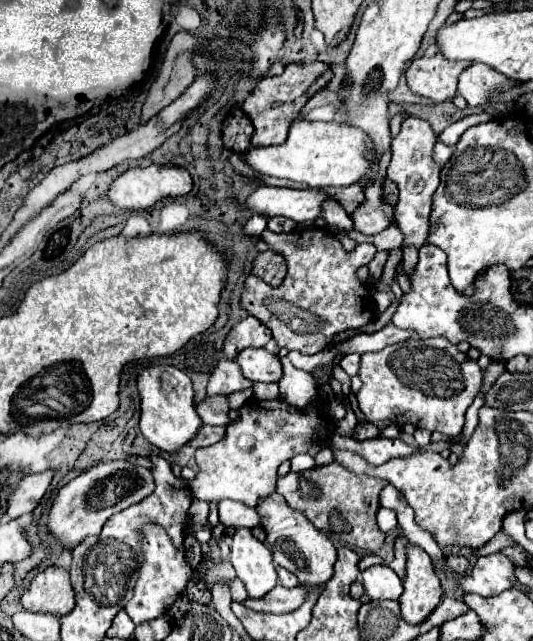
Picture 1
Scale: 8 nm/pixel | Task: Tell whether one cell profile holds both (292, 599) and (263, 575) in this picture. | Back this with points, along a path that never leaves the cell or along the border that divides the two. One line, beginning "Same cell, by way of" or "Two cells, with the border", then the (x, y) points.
Two cells, with the border (249, 597), (253, 599), (263, 598), (267, 593), (270, 593), (270, 590), (273, 590), (276, 587), (276, 584), (278, 583)

